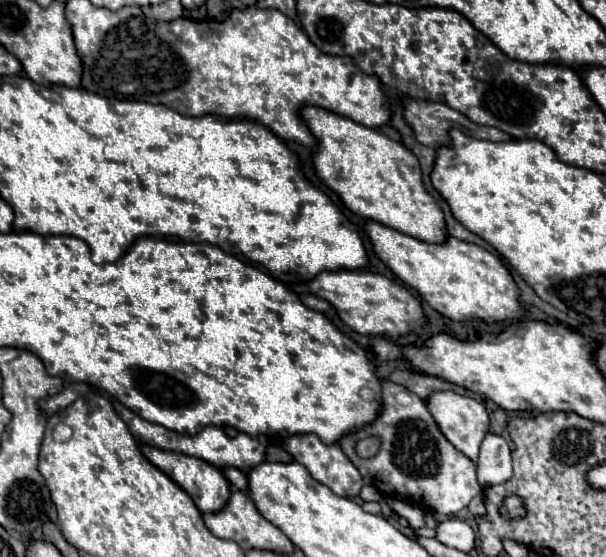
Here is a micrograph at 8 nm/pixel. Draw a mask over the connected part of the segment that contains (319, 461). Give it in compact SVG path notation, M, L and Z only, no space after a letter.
M308 433L308 435L294 435L294 437L284 439L282 447L288 453L292 453L294 459L298 463L302 463L318 483L330 487L338 497L348 497L348 499L358 497L358 493L362 489L362 475L350 463L350 459L346 459L346 455L342 453L342 449L338 445L324 445L316 435Z

